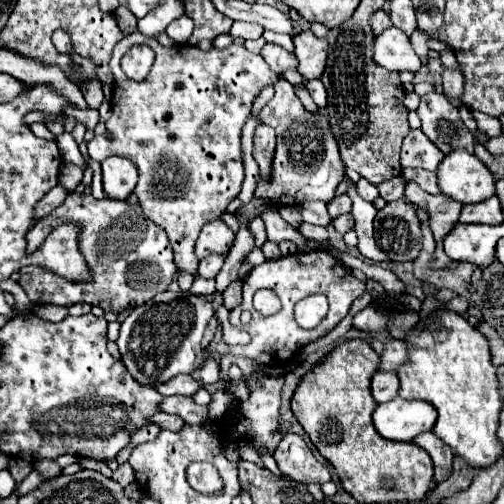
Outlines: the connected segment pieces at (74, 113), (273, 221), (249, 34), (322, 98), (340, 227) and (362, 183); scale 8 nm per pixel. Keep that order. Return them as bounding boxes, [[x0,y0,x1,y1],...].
[[62,107,99,132],[260,209,306,247],[229,21,264,40],[306,79,326,109],[332,213,354,233],[356,179,378,201]]

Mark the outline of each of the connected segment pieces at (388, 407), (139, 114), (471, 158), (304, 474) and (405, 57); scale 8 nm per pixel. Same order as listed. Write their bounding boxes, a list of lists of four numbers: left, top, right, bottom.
[[374,399,436,441],[88,33,278,275],[438,149,494,205],[274,433,332,485],[374,27,422,73]]

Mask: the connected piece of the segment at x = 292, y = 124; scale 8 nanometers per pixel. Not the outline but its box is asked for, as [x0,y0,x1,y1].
[254,79,344,205]

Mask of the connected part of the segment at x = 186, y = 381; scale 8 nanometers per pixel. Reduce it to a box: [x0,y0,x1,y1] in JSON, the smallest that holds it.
[156,375,200,397]

